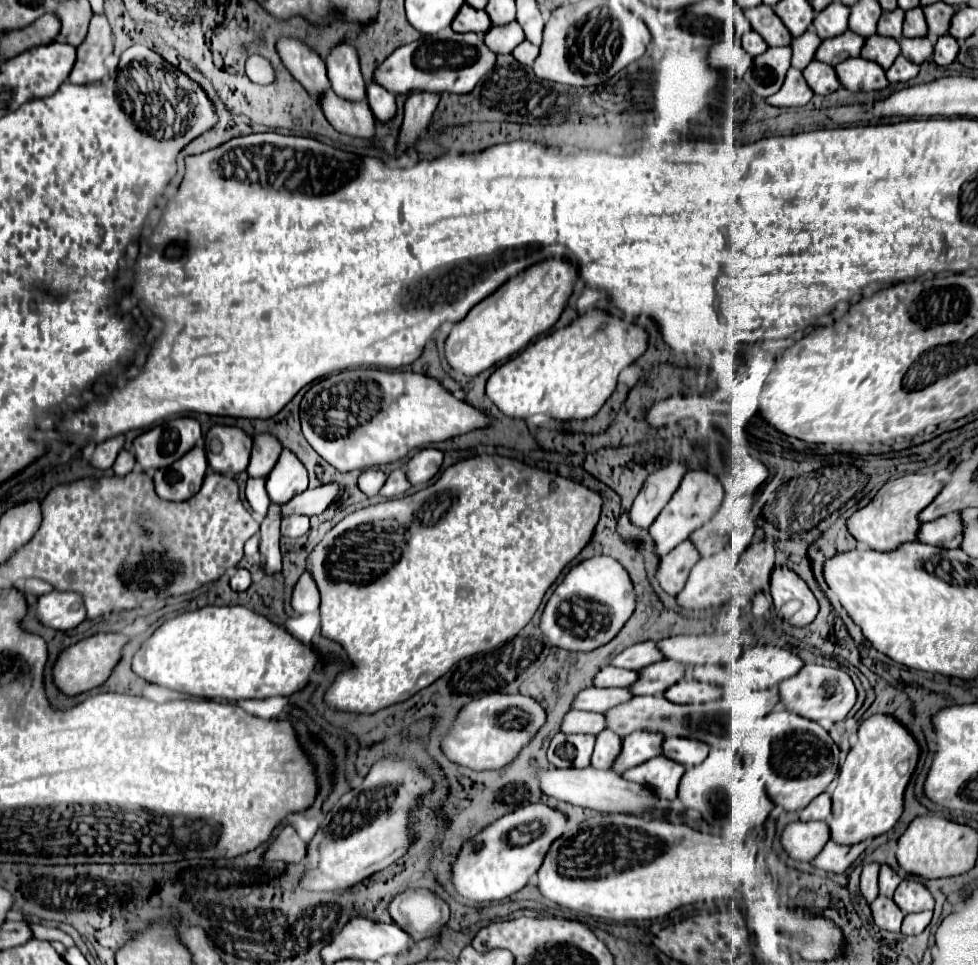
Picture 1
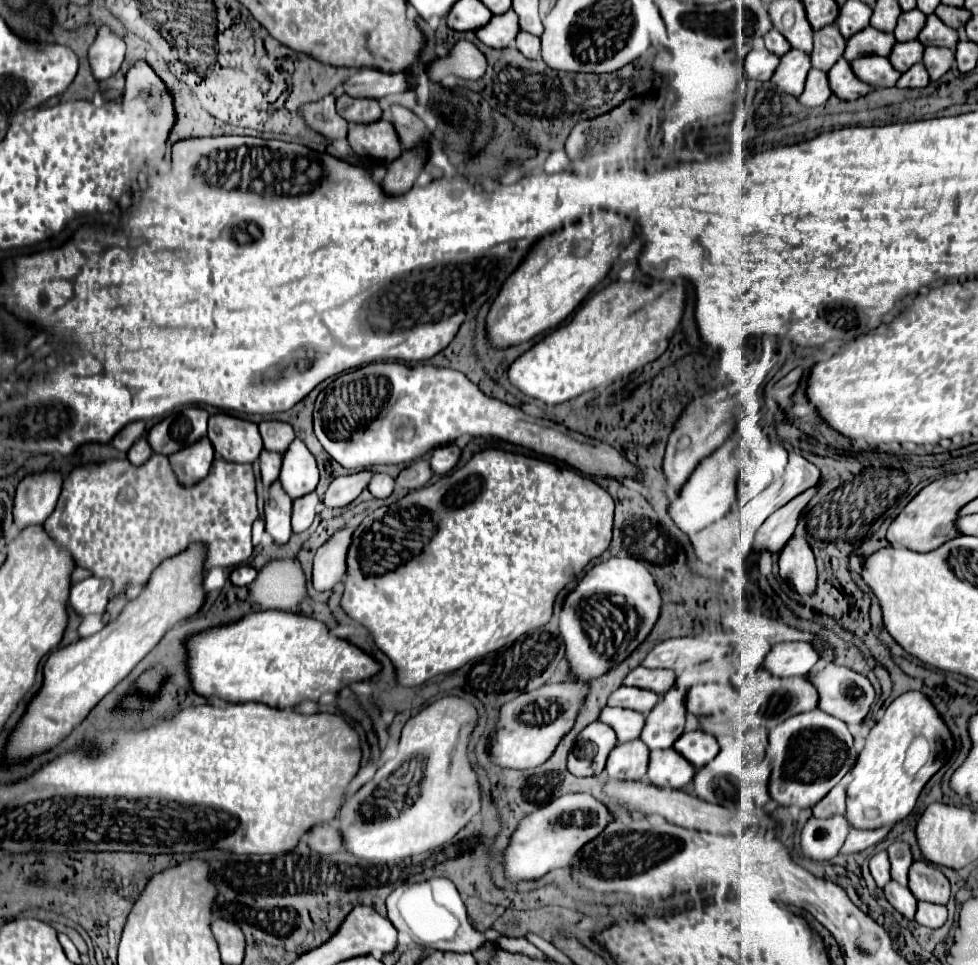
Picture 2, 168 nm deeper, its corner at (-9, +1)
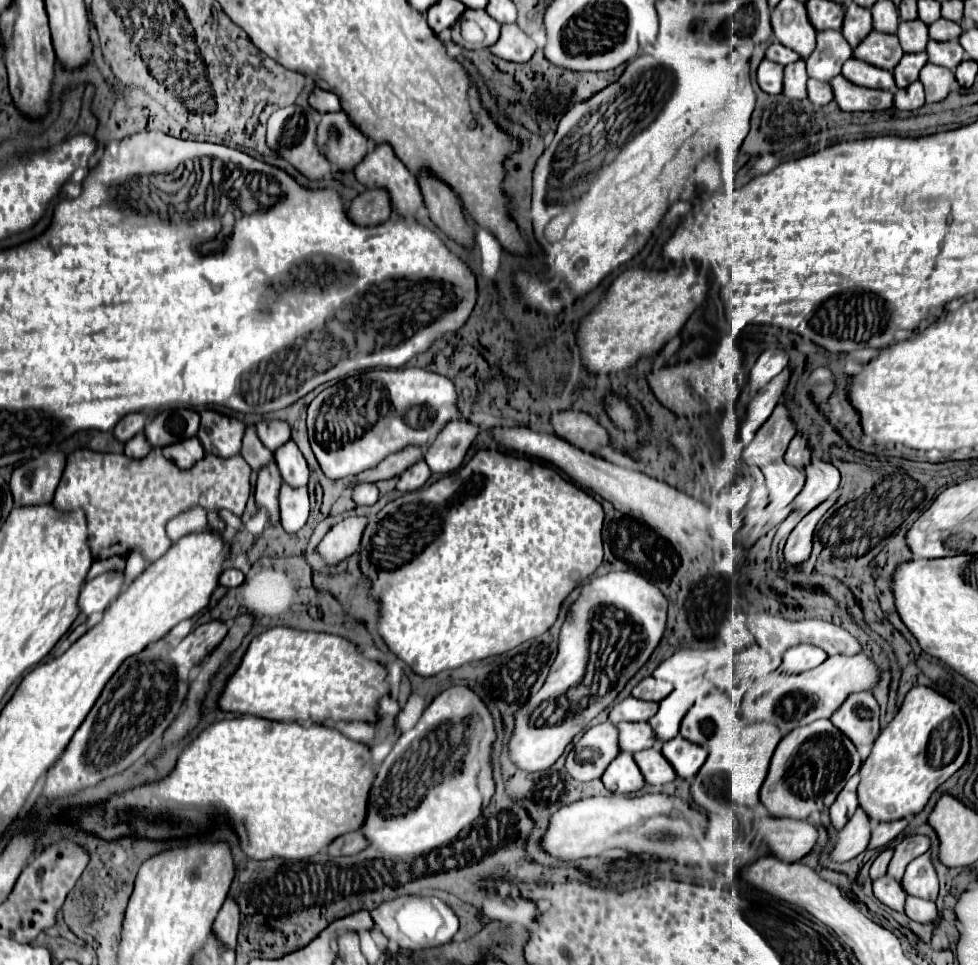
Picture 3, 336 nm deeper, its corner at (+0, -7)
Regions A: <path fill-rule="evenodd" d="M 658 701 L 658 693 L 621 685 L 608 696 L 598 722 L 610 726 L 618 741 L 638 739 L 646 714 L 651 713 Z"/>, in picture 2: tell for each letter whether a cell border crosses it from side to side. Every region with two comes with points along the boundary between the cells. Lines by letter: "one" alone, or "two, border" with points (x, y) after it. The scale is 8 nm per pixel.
A: two, border (606, 705), (634, 709), (645, 715)

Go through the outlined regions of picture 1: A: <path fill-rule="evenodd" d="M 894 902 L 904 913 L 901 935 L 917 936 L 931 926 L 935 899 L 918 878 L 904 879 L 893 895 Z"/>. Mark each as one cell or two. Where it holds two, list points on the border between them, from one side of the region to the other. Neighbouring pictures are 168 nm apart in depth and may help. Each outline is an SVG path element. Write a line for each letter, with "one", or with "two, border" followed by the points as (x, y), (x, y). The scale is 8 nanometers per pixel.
A: two, border (932, 911), (921, 910), (909, 912), (905, 915)

